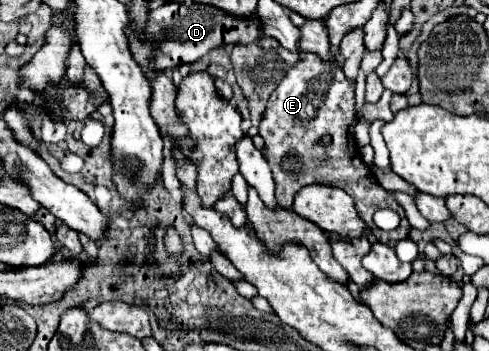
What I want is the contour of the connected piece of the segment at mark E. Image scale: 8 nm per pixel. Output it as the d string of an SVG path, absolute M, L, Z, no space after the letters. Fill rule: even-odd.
M313 52L301 54L299 62L285 74L281 84L267 100L265 116L259 124L259 136L265 140L263 156L271 166L273 180L277 184L277 206L291 210L293 198L299 188L309 184L325 184L345 190L353 200L361 220L375 232L375 238L391 248L401 238L409 236L409 222L405 210L399 206L395 196L373 180L371 170L361 162L359 146L353 136L353 126L357 124L355 112L355 82L347 80L343 70L335 64L325 64L321 56ZM331 134L331 146L319 146L319 140ZM379 208L391 208L401 216L401 226L397 230L385 232L373 224L373 214Z

